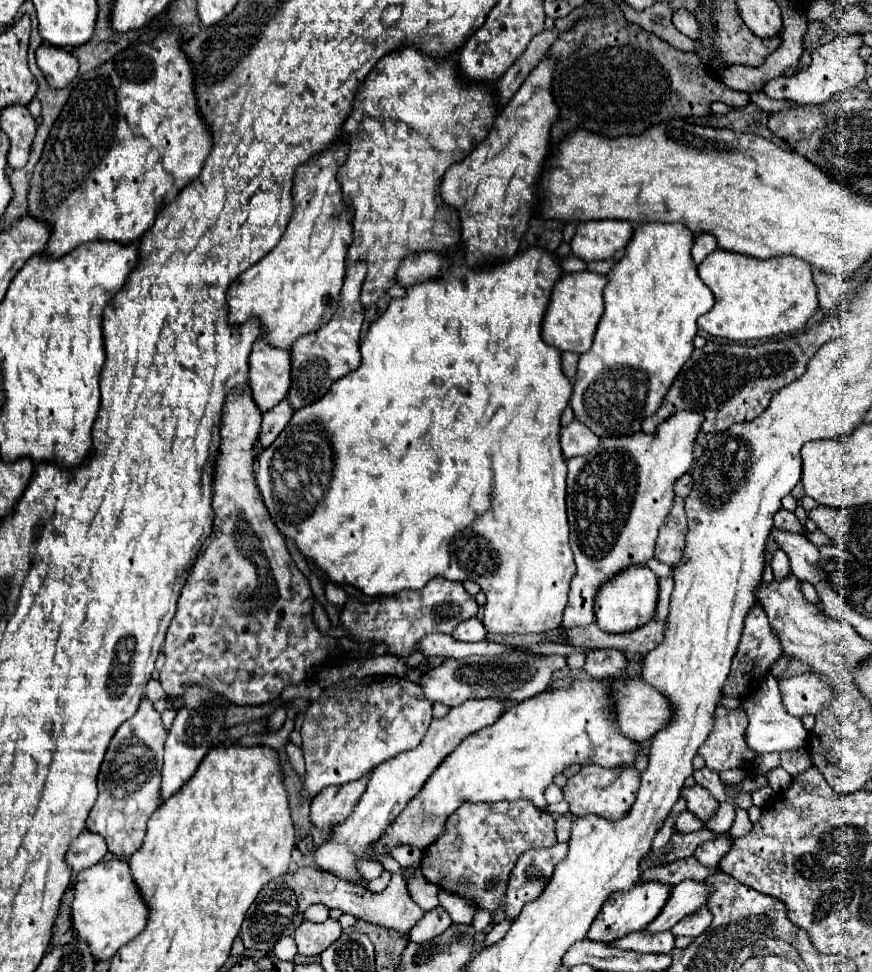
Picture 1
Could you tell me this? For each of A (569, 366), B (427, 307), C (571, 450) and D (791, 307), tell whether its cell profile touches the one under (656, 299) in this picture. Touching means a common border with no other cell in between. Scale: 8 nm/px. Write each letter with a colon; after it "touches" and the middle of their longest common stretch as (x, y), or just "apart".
A: touches (576, 369)
B: touches (571, 394)
C: touches (587, 426)
D: touches (712, 294)

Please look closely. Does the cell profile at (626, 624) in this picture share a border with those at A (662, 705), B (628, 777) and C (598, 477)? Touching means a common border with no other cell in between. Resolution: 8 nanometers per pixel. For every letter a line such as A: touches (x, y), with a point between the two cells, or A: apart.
A: apart
B: apart
C: touches (609, 578)

